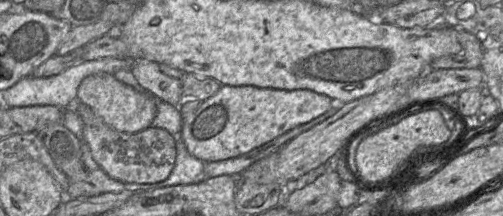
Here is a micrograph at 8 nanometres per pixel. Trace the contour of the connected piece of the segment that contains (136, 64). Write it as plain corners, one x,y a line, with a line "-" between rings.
146,59
134,60
131,72
145,92
154,98
178,107
184,100
182,91
184,72

